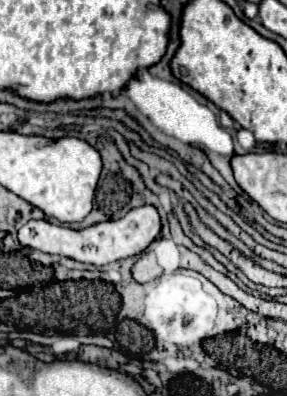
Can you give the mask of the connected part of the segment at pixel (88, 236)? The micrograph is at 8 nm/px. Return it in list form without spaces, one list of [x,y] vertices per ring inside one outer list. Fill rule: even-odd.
[[[138,206],[136,210],[130,210],[124,218],[118,218],[116,222],[98,222],[96,226],[88,226],[82,230],[74,230],[68,226],[56,226],[46,220],[30,220],[20,228],[20,244],[28,248],[36,248],[40,252],[68,256],[78,262],[88,262],[94,266],[104,266],[116,260],[124,260],[136,254],[142,254],[160,234],[160,214],[154,206]]]

